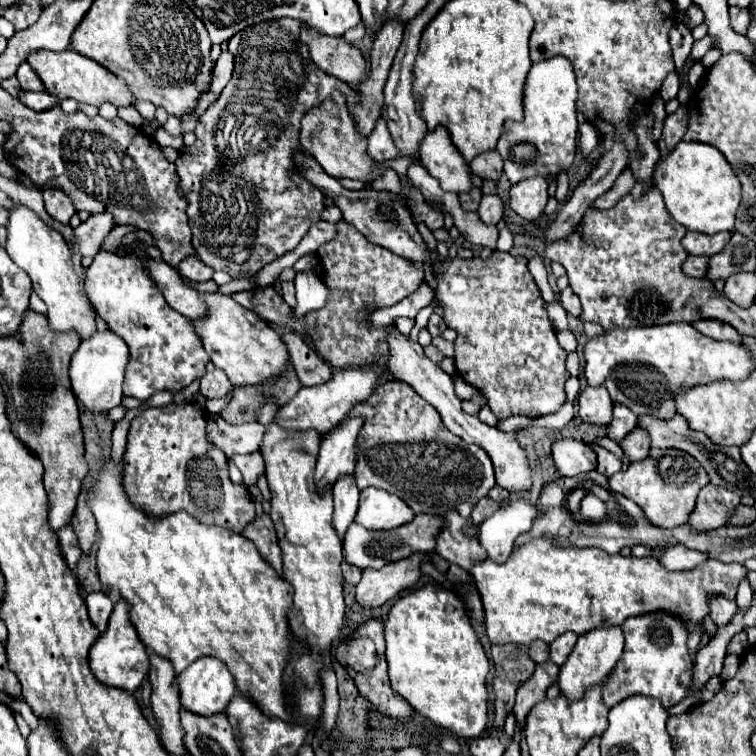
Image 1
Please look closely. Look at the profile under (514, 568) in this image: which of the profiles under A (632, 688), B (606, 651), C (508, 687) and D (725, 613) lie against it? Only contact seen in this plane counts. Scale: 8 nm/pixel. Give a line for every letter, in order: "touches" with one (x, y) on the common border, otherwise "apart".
A: touches (673, 617)
B: touches (599, 627)
C: touches (511, 642)
D: touches (717, 595)

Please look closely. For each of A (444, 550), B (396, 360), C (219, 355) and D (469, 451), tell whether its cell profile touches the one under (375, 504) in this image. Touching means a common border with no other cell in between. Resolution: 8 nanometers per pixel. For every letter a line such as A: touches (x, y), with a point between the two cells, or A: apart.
A: apart
B: apart
C: apart
D: touches (392, 493)

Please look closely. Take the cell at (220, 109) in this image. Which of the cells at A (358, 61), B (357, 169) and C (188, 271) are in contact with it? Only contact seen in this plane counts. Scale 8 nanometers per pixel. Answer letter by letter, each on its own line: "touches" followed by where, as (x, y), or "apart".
A: touches (315, 63)
B: touches (315, 106)
C: touches (205, 263)

